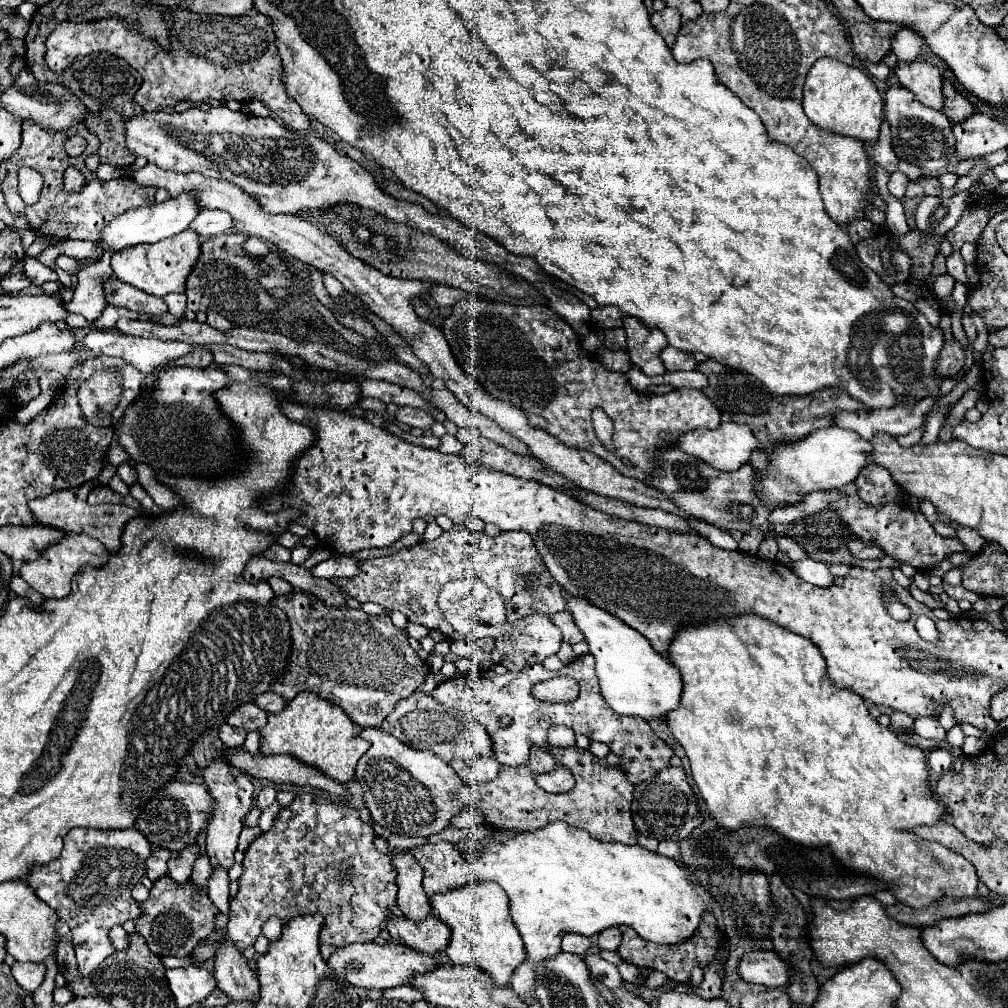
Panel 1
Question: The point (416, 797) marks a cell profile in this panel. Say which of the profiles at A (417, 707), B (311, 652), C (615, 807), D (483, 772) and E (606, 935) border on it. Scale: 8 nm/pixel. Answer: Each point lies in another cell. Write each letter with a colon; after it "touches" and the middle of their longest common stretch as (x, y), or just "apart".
A: touches (412, 747)
B: touches (371, 727)
C: touches (479, 795)
D: touches (453, 769)
E: apart

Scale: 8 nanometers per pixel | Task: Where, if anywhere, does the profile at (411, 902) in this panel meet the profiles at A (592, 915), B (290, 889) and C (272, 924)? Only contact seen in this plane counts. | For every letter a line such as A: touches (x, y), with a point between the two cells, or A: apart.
A: touches (422, 871)
B: touches (395, 879)
C: apart

